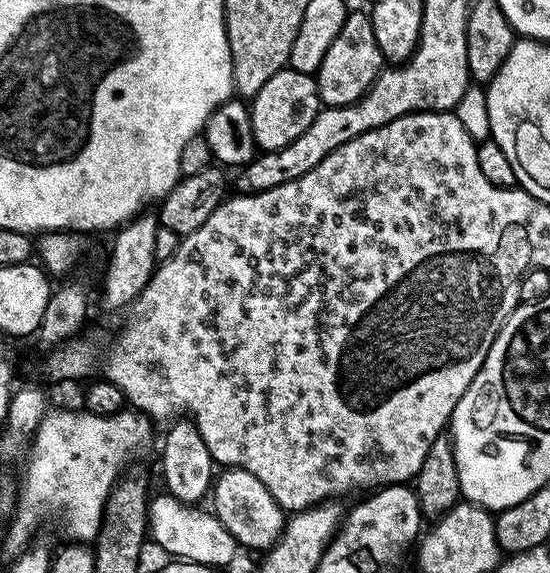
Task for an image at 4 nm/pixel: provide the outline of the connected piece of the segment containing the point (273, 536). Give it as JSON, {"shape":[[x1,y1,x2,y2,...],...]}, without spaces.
{"shape":[[226,467,220,472,215,476,210,489,212,512,241,548,260,549,259,551,270,549,284,528,285,510,273,499,257,476,235,467]]}

